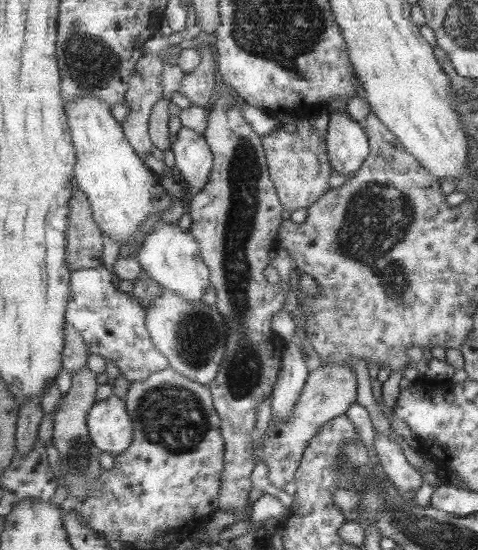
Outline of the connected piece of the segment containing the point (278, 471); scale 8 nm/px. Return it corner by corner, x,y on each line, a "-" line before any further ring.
345,362
321,365
315,371
311,371
288,421
271,422
263,440
255,443
255,462
261,461
268,467
270,483
283,490
288,482
294,482
305,452
315,436
328,422
344,415
349,406
356,402
357,378
354,369

